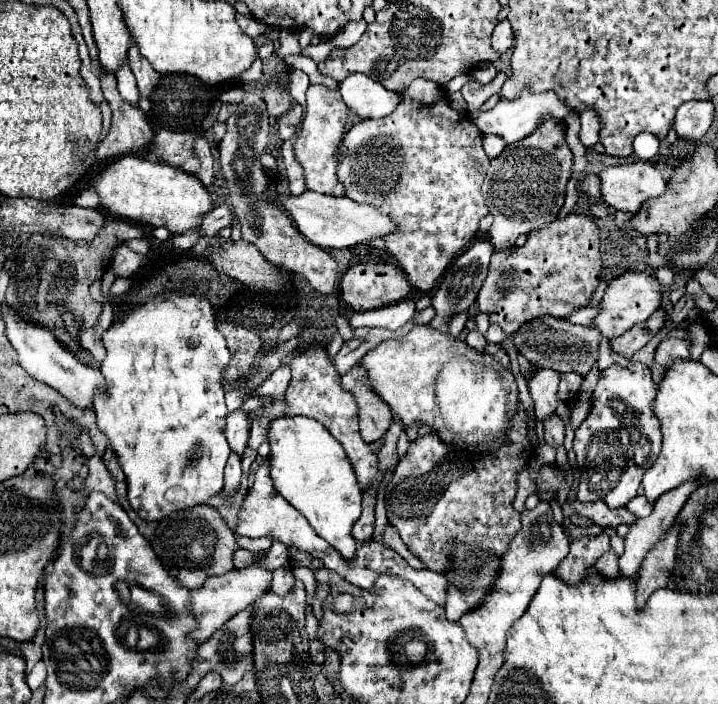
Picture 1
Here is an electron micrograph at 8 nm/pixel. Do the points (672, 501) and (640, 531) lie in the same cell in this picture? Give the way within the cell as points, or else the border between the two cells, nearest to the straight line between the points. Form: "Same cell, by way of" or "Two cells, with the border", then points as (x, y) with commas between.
Same cell, by way of (655, 516)

